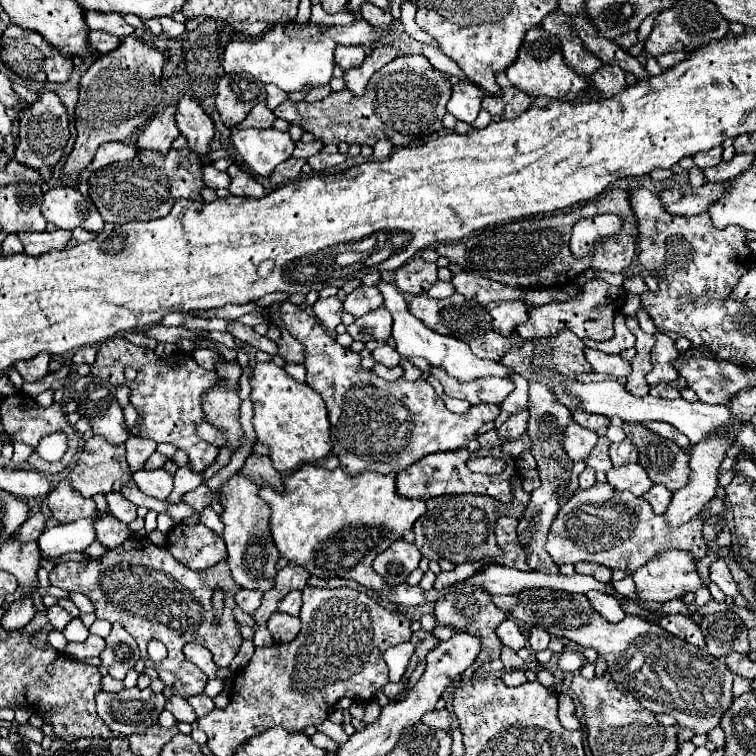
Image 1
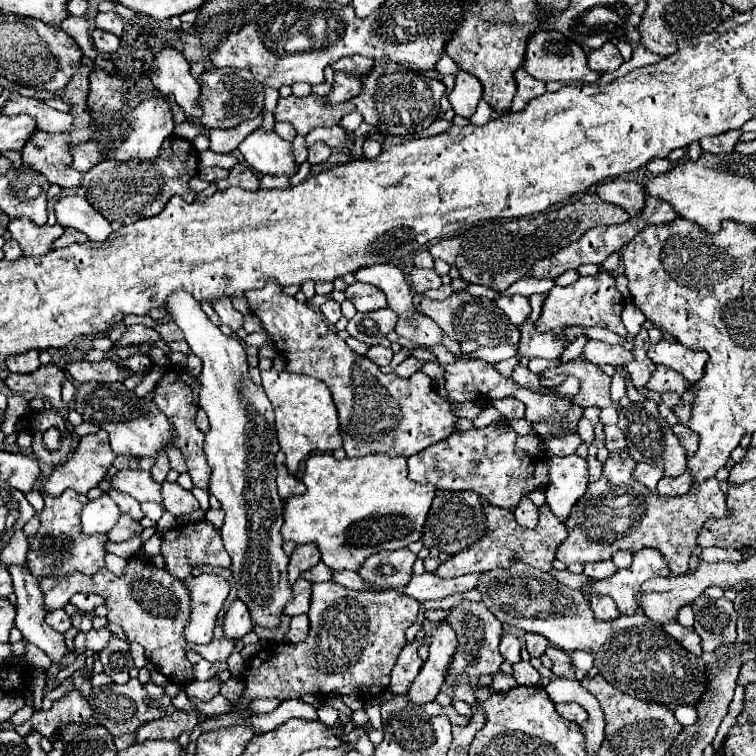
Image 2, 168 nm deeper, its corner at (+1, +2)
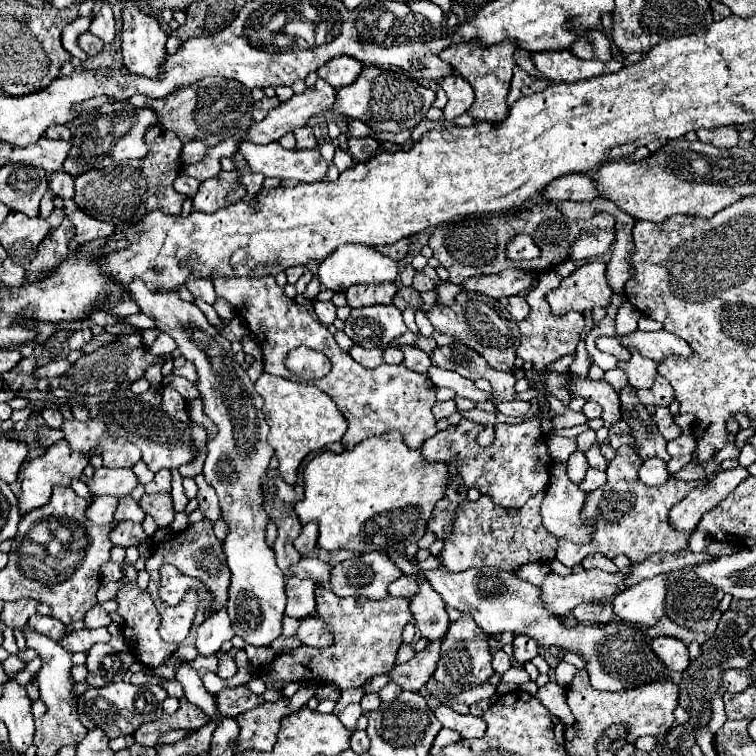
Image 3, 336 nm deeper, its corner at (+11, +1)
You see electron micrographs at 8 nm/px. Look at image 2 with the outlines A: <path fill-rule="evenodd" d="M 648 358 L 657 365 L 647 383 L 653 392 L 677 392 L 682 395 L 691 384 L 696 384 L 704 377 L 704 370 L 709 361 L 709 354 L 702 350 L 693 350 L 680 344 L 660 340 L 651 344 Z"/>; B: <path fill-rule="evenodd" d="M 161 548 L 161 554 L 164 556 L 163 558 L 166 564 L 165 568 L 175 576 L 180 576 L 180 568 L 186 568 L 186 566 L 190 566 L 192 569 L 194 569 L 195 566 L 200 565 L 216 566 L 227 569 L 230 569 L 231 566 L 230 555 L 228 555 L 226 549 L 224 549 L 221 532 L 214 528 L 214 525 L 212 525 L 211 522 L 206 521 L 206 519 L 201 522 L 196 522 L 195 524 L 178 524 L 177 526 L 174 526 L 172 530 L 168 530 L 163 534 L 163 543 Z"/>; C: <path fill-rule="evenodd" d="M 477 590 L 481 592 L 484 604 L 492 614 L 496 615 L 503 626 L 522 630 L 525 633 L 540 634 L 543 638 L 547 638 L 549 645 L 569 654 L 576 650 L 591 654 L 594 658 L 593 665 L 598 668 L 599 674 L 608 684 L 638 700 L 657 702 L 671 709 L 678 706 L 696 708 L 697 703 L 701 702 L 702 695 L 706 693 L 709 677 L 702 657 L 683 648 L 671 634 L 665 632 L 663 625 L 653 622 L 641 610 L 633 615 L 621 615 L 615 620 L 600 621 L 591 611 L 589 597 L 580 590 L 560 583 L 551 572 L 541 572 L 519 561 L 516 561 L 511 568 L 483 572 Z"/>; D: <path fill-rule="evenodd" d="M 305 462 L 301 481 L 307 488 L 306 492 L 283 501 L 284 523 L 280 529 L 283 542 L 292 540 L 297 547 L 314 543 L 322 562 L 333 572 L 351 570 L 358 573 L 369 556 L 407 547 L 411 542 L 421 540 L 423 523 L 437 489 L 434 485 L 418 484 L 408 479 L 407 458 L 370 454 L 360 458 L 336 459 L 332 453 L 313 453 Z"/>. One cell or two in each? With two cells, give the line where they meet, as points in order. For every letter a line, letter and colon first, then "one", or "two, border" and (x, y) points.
A: two, border (657, 365), (663, 364), (677, 371), (689, 384)
B: one
C: one
D: one

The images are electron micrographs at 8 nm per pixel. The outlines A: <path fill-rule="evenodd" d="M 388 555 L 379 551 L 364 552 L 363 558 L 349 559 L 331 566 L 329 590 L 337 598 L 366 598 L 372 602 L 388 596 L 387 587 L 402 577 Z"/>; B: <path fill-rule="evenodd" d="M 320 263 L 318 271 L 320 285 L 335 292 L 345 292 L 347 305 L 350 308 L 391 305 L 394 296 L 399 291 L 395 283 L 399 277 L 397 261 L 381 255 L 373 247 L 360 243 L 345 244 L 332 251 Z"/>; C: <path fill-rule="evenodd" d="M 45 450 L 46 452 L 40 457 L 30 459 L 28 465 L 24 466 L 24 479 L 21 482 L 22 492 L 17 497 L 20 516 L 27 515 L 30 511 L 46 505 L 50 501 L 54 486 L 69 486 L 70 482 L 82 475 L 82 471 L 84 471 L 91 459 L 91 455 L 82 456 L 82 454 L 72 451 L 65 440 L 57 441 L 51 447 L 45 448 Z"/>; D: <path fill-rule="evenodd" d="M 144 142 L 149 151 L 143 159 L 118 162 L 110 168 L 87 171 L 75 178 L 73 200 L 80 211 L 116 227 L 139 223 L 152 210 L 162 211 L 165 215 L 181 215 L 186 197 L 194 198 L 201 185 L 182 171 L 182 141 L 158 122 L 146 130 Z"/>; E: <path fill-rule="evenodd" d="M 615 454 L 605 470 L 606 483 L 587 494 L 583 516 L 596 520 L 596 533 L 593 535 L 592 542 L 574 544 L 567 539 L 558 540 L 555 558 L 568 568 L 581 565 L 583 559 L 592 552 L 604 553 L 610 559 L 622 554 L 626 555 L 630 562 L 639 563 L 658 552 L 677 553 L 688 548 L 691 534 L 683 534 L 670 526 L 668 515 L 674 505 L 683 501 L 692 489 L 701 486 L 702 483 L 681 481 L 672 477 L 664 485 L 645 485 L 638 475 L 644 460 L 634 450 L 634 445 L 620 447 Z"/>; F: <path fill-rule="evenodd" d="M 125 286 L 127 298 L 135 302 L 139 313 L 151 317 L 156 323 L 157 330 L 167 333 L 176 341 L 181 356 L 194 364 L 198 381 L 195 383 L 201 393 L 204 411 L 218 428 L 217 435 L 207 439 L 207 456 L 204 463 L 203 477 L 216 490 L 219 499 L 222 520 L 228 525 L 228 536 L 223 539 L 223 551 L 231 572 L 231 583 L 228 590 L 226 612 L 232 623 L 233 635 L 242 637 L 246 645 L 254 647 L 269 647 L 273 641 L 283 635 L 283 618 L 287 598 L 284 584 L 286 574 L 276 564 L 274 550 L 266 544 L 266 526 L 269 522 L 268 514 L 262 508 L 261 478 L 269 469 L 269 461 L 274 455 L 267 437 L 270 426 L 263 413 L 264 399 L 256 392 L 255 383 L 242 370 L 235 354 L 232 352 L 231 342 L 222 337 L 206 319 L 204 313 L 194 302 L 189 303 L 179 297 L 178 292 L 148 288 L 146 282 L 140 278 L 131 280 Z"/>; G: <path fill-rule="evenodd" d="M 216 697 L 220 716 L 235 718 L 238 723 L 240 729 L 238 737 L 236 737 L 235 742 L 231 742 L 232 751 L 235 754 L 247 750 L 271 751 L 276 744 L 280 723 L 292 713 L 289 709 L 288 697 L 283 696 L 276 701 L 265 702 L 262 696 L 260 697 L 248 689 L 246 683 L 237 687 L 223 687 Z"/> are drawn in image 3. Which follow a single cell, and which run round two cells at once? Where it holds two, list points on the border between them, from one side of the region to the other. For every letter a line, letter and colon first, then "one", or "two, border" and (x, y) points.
A: one
B: two, border (394, 282), (354, 284), (344, 291)
C: one
D: two, border (181, 170), (172, 181), (172, 185), (178, 192), (186, 196)
E: one
F: one
G: two, border (264, 702), (241, 712), (235, 718)

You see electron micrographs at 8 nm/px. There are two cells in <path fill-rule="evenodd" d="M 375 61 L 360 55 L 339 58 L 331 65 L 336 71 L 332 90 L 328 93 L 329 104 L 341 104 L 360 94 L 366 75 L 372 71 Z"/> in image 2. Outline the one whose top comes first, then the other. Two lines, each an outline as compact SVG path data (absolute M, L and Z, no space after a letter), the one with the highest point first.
M360 55L346 56L339 58L331 65L335 71L343 71L355 75L367 75L372 71L375 61Z
M336 71L335 74L332 90L327 95L329 104L341 104L360 94L366 75L349 74L343 71Z

